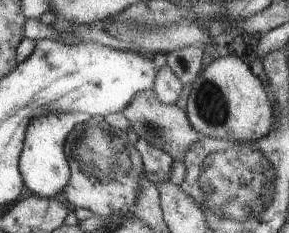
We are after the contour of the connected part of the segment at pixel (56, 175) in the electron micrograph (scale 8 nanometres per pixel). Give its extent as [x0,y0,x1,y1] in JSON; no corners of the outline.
[19,112,92,198]

